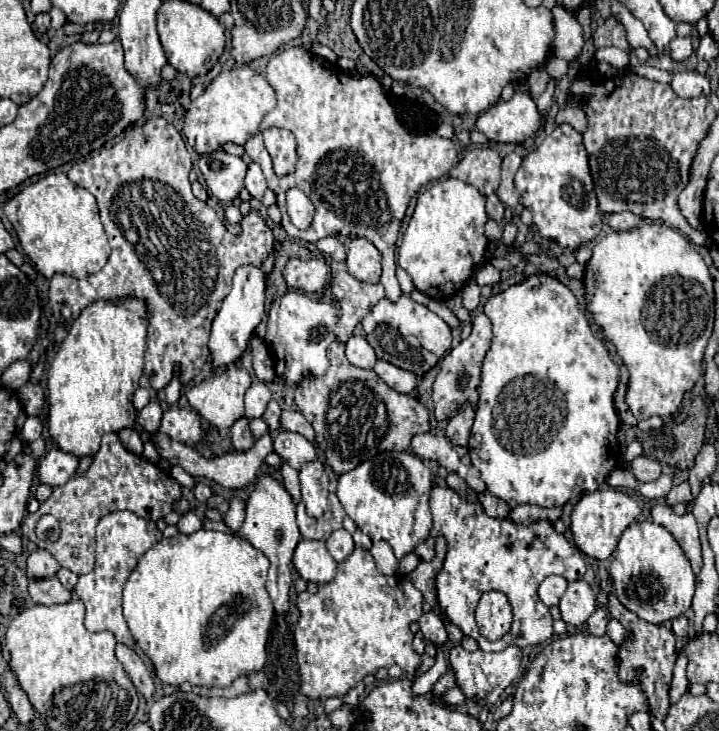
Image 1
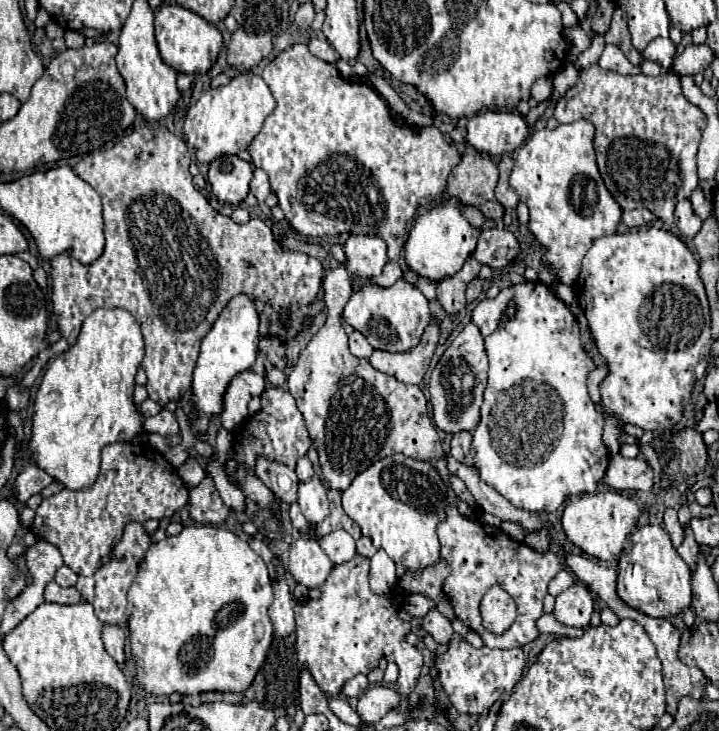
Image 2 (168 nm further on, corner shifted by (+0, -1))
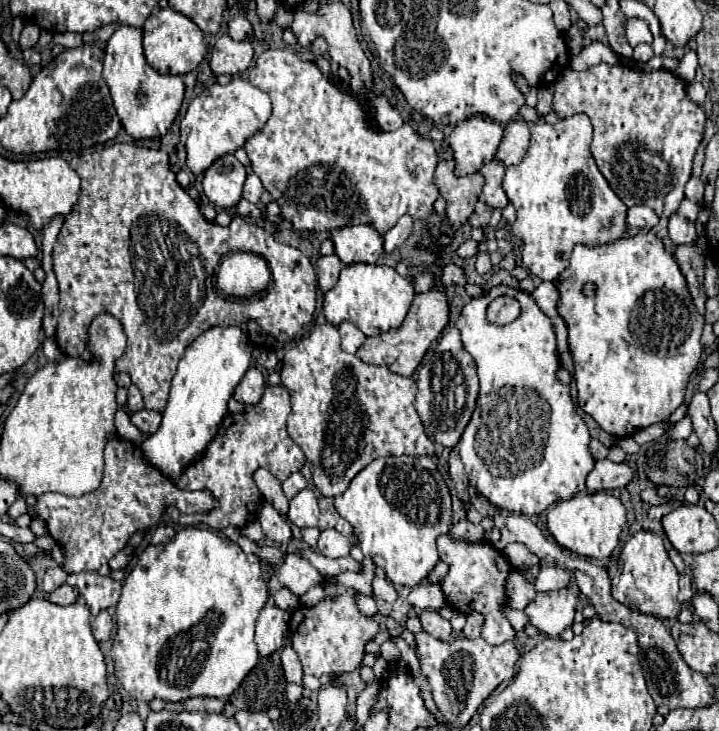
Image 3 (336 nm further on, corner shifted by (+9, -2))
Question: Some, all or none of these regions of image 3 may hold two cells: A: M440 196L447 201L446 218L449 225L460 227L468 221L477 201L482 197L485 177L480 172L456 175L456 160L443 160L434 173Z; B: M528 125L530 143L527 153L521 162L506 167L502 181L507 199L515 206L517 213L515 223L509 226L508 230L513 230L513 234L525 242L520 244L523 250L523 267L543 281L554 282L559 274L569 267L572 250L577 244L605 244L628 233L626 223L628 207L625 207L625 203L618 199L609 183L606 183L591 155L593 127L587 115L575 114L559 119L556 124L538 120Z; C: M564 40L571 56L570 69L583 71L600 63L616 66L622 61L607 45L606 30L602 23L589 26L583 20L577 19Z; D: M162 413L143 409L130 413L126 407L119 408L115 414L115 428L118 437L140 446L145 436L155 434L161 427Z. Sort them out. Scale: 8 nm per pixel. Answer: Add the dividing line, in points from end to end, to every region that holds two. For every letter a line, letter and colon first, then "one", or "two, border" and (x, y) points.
A: one
B: one
C: two, border (606, 44), (597, 40), (593, 41), (571, 57)
D: two, border (130, 413), (130, 421), (145, 435)

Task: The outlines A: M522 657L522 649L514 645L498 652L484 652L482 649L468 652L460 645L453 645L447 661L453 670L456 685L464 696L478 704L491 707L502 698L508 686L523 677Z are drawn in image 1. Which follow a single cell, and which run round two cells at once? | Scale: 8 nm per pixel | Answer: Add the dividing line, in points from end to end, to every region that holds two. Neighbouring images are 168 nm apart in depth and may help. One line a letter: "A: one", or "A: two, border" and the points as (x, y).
A: one

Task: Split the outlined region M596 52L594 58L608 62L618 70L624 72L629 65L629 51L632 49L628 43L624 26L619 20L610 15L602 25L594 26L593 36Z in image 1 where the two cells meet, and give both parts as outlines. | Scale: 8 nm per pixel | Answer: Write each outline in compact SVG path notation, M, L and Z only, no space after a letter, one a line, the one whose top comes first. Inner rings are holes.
M611 15L602 25L594 26L592 40L594 40L596 49L617 47L627 52L632 49L631 44L628 43L624 26Z
M606 47L601 49L596 49L594 58L599 61L608 62L611 66L615 66L618 70L624 72L624 69L629 65L629 53L625 50L618 49L617 47Z

